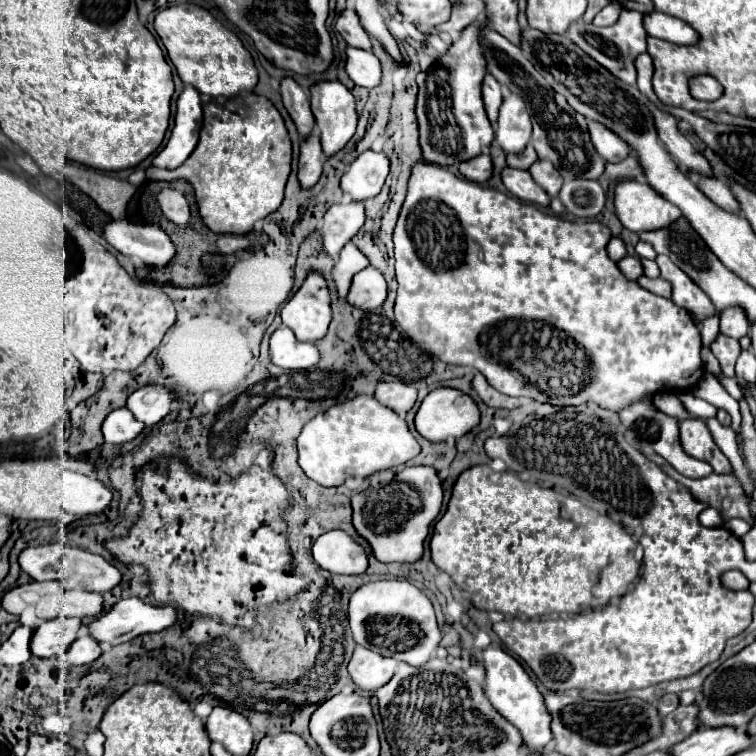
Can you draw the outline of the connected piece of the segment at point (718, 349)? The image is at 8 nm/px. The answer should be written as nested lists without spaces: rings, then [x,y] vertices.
[[[719,334],[717,340],[711,344],[711,352],[719,360],[723,374],[729,376],[729,378],[733,378],[735,376],[735,362],[737,362],[739,352],[741,352],[739,342],[733,340],[733,338],[729,338],[729,336]]]

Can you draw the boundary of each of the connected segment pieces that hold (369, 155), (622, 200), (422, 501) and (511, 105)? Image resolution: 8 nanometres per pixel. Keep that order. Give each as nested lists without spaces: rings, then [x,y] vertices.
[[[371,150],[363,152],[351,162],[349,170],[341,176],[341,190],[351,196],[351,200],[365,202],[375,198],[389,174],[389,160],[385,154],[375,154]]]
[[[623,180],[615,188],[615,210],[631,232],[669,228],[681,218],[681,210],[661,198],[653,188],[635,180]]]
[[[409,466],[381,488],[367,488],[351,498],[353,526],[371,544],[381,562],[415,562],[423,554],[423,540],[437,518],[443,500],[443,482],[435,468]]]
[[[515,94],[505,96],[503,108],[499,110],[495,136],[497,136],[497,144],[505,154],[519,154],[529,144],[531,120],[525,102],[519,96]]]

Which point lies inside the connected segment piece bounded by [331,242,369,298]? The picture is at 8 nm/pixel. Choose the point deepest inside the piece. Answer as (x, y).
(350, 261)

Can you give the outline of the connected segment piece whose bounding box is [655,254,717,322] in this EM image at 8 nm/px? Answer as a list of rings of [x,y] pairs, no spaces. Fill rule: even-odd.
[[[659,254],[659,256],[655,258],[655,262],[659,264],[661,278],[667,280],[667,282],[671,282],[671,286],[673,286],[673,296],[671,296],[671,300],[673,300],[677,306],[689,310],[699,322],[703,322],[705,318],[717,314],[715,306],[711,304],[711,300],[707,298],[707,294],[705,294],[699,286],[695,286],[693,280],[691,280],[681,268],[677,268],[677,266],[671,262],[669,256]]]

